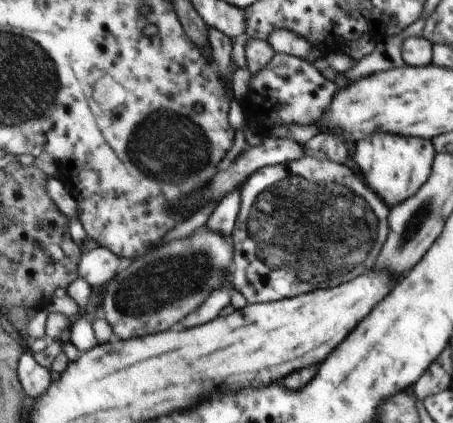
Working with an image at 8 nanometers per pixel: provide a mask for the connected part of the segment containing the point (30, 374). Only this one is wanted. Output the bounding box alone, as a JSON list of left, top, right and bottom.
[17,350,53,401]

